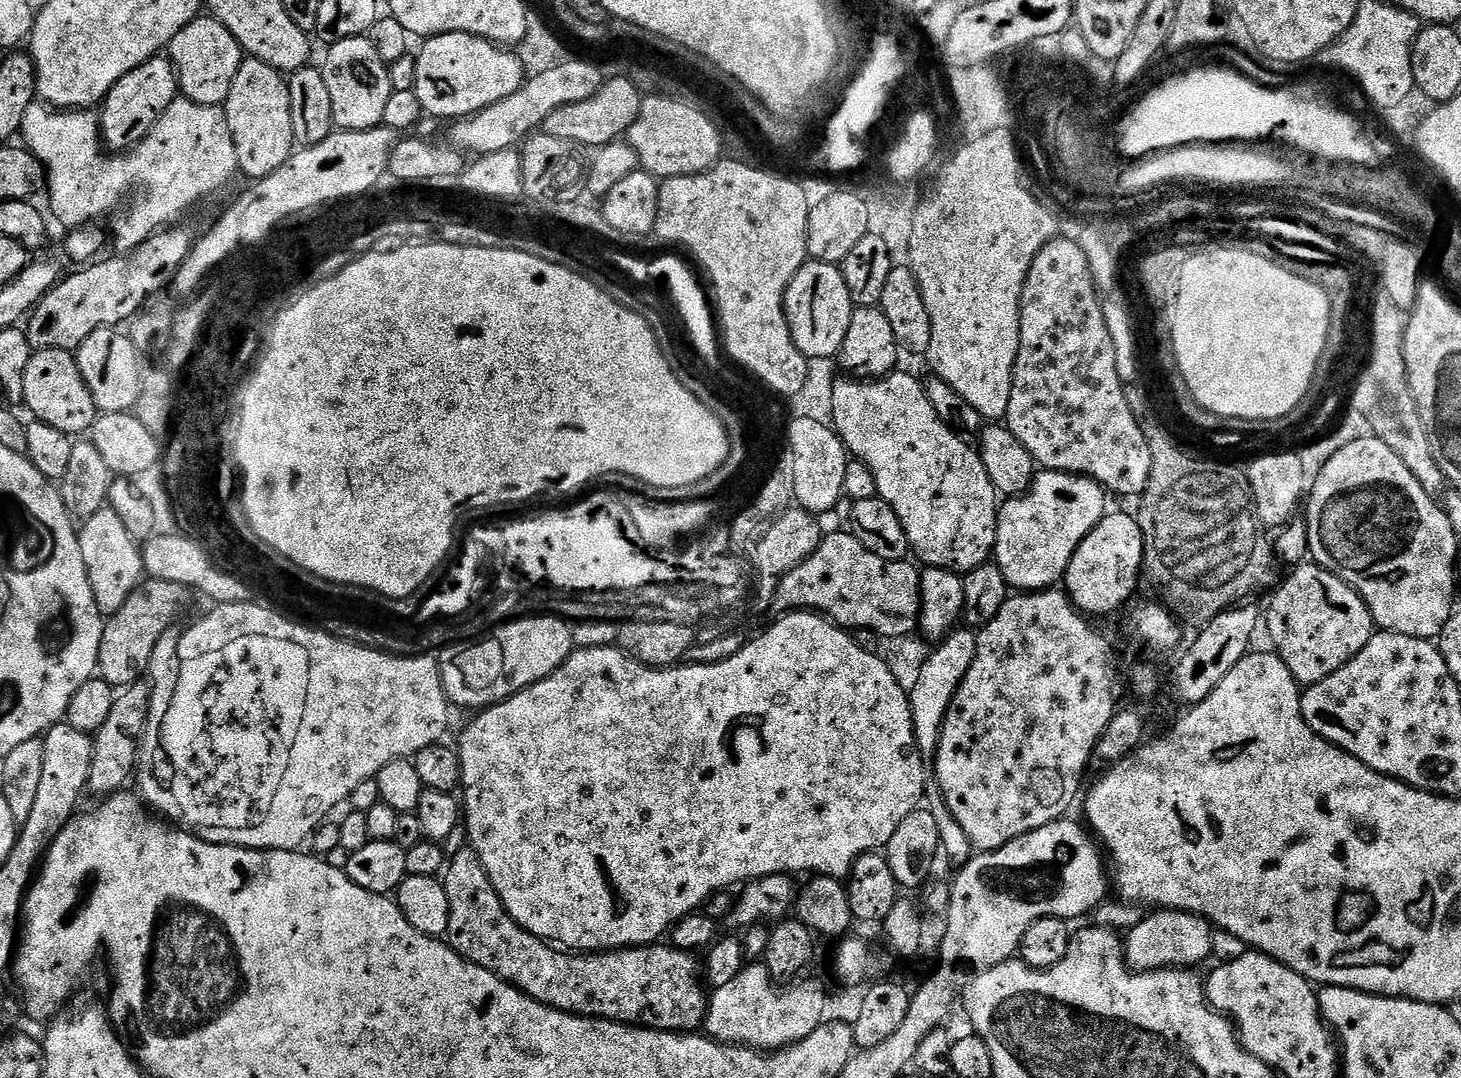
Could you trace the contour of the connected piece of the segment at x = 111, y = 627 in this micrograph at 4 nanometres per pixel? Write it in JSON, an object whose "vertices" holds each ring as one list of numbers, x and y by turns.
{"vertices":[[145,579,132,591,117,612,107,617,102,646,98,646,96,670,99,679,119,690,135,684,148,671,148,663,159,638,169,635,172,623,188,604,189,589,174,582]]}

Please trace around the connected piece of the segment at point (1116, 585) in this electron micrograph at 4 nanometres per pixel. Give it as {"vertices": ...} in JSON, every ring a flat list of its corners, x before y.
{"vertices":[[1112,510,1086,534,1084,541,1070,558,1062,584,1073,604,1085,616,1108,616,1133,599,1132,591,1136,588,1136,579,1142,576,1143,567,1144,535,1139,519,1133,513,1131,516,1128,512]]}

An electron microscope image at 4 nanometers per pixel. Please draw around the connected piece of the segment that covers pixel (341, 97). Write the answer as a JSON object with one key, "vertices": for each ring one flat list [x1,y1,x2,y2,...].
{"vertices":[[368,36,346,38,327,49,328,57,322,63,330,102,334,106,333,125,345,132,379,128,384,123,386,104,394,91,389,65,378,56]]}

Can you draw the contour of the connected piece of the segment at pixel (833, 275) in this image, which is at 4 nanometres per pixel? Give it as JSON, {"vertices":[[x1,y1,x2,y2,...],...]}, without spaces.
{"vertices":[[809,259,800,267,798,274,794,274,784,295,784,313,794,346,798,346,798,350,808,359,839,357,846,342,846,330,850,330,853,311,846,278,835,264]]}

